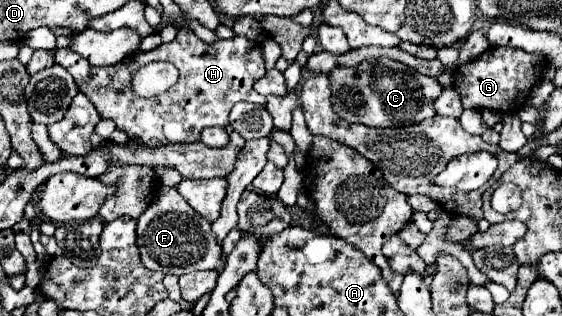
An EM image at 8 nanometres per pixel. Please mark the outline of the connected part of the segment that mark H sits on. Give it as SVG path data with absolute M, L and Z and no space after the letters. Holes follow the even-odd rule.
M183 28L183 30L179 30L179 34L173 42L161 44L155 50L149 50L149 52L135 52L135 54L127 56L123 62L107 66L107 68L91 66L83 56L75 54L69 48L57 48L55 56L57 56L57 64L63 66L75 78L75 84L79 86L79 90L95 104L101 118L113 120L119 130L129 134L131 140L139 140L139 142L149 144L153 148L161 146L161 144L173 144L173 142L197 142L199 136L201 136L201 130L205 126L227 126L227 118L229 118L231 108L241 100L257 104L257 106L267 104L267 98L253 90L253 84L261 76L265 76L265 62L263 62L263 56L261 56L261 44L249 40L247 36L233 36L229 40L219 40L217 38L215 42L205 44L189 28ZM153 60L173 62L179 70L179 82L169 90L169 94L161 94L155 100L145 100L145 98L133 96L133 90L129 88L129 80L131 80L133 72L137 68L141 68L143 64L149 64Z

